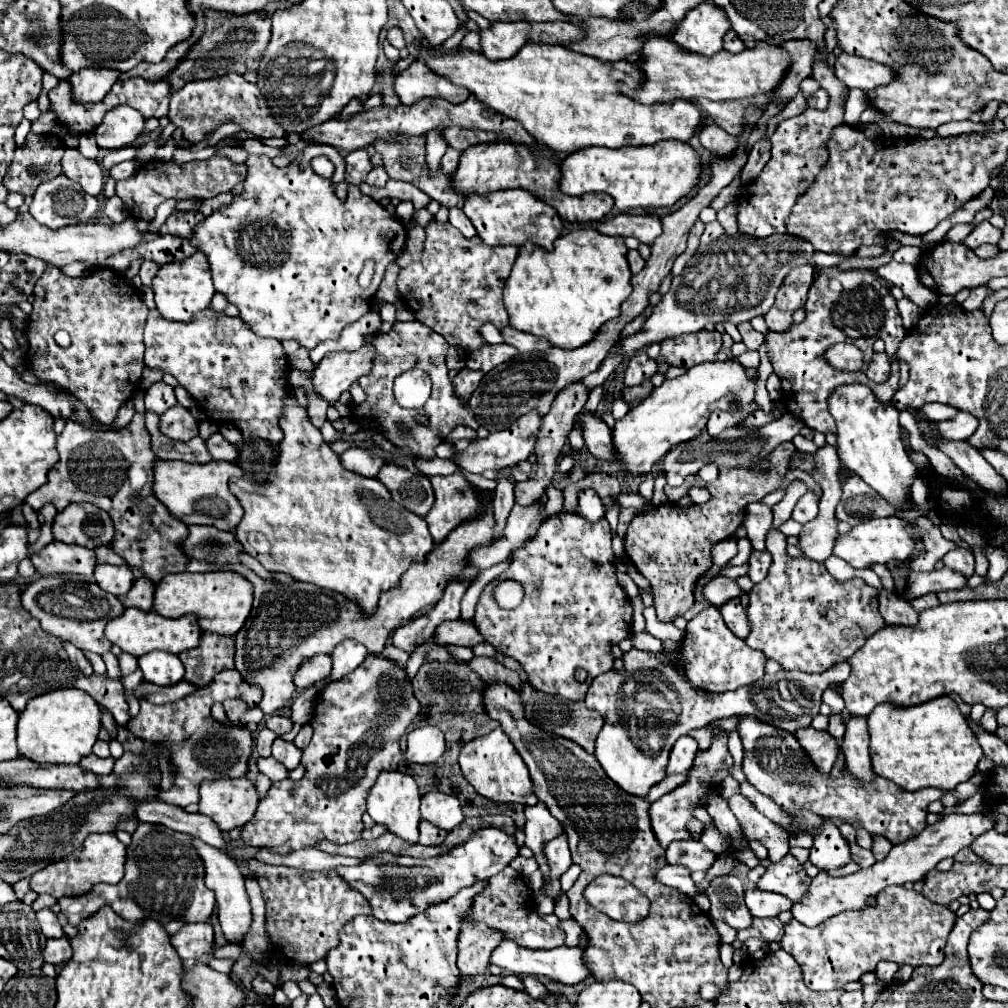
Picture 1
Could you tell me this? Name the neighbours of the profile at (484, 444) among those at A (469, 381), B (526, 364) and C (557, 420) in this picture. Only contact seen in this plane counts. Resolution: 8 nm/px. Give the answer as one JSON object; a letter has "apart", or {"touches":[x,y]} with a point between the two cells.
{"A":"apart","B":{"touches":[517,419]},"C":{"touches":[536,435]}}

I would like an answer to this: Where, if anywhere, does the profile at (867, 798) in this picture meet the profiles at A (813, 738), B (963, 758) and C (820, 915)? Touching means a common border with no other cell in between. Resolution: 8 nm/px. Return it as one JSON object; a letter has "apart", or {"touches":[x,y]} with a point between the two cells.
{"A":{"touches":[808,757]},"B":{"touches":[909,789]},"C":{"touches":[910,838]}}

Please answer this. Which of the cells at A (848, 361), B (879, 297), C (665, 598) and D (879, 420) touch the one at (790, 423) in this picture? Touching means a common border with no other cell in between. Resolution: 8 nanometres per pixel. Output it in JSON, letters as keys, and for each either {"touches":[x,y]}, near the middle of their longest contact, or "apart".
{"A":"apart","B":{"touches":[799,419]},"C":{"touches":[747,469]},"D":"apart"}

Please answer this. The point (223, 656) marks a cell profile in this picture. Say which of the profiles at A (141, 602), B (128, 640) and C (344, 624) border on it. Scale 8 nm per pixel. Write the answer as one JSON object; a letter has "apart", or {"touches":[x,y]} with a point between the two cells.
{"A":"apart","B":{"touches":[193,648]},"C":{"touches":[235,652]}}

